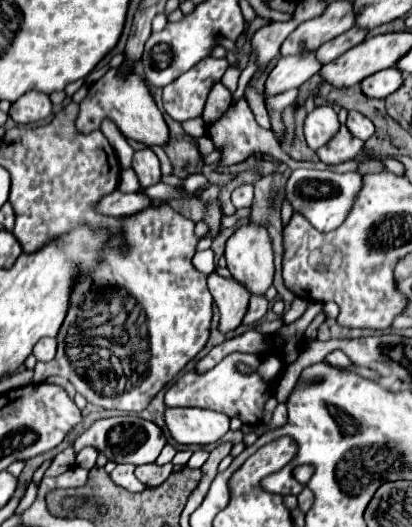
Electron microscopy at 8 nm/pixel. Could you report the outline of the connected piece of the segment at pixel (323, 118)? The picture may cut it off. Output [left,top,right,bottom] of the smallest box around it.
[304,104,340,152]

